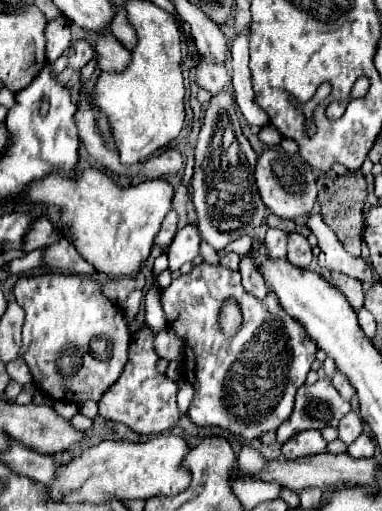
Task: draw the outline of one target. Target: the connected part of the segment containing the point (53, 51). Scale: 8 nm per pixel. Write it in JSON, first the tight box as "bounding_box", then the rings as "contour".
{"bounding_box":[46,16,70,62],"contour":[[[60,16],[46,24],[46,58],[48,62],[56,62],[64,50],[70,46],[70,22]]]}

